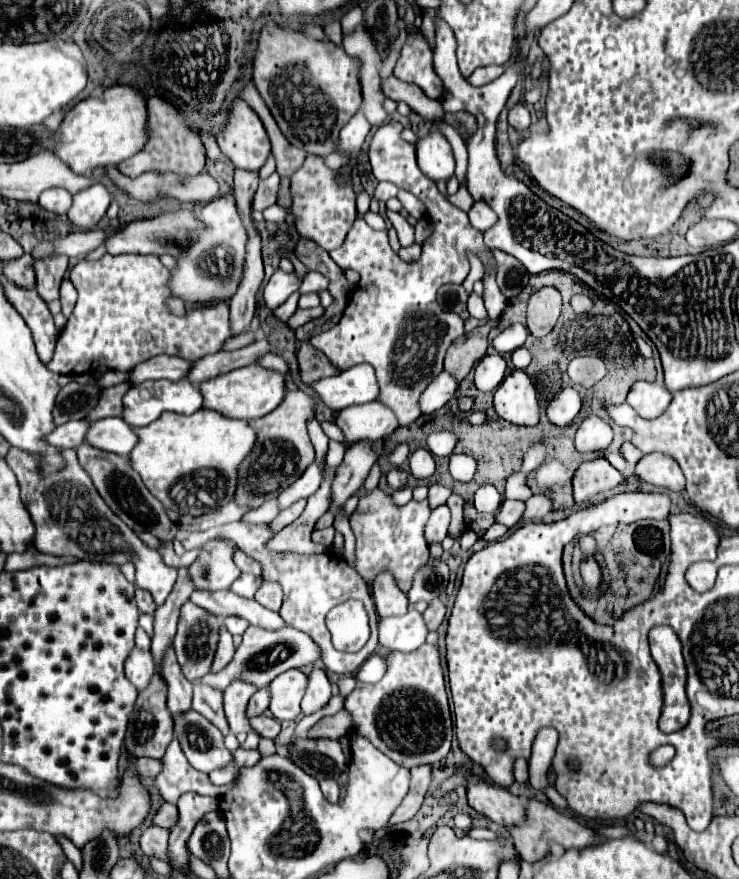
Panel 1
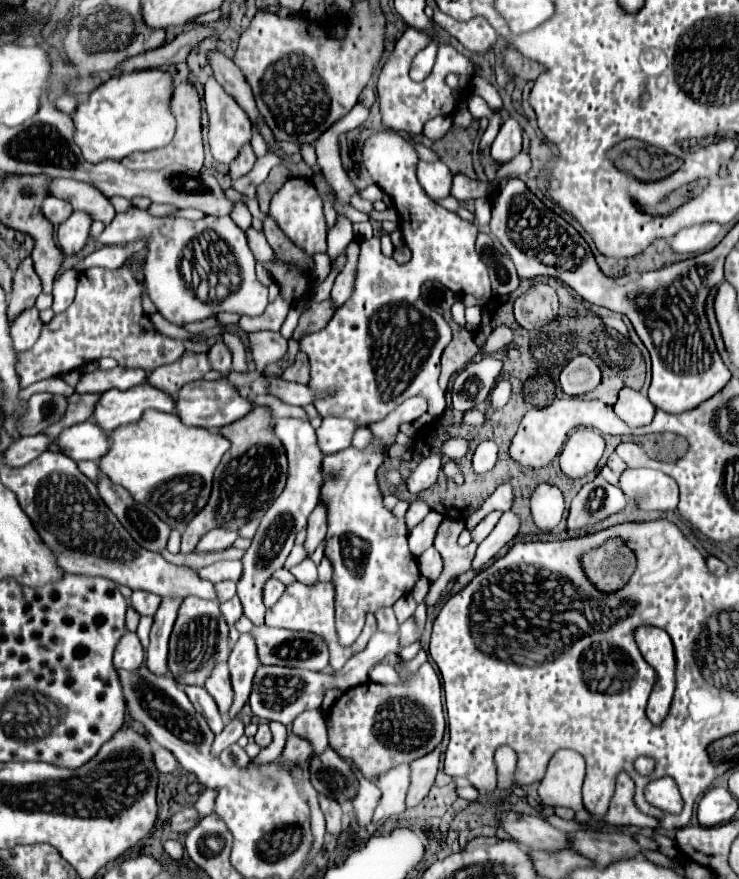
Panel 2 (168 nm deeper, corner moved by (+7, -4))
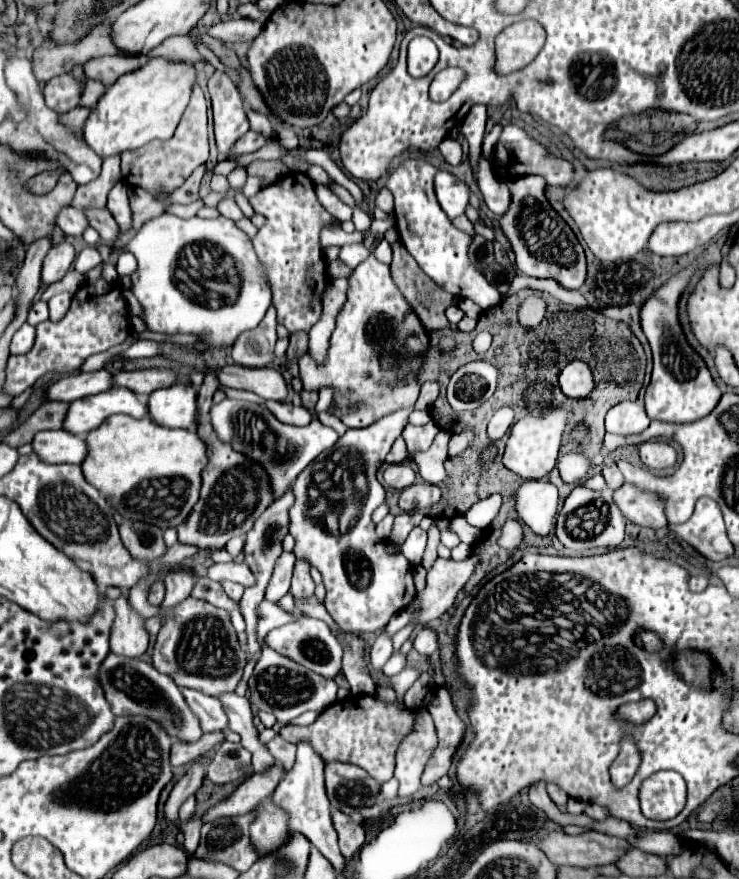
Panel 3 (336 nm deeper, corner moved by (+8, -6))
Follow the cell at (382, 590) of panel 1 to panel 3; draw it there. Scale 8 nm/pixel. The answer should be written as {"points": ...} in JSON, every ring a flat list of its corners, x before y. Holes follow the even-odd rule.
{"points":[[381,634,373,646,369,648,369,666,373,670,381,670,383,664,391,658,393,654,393,644,391,644,391,638,387,634]]}

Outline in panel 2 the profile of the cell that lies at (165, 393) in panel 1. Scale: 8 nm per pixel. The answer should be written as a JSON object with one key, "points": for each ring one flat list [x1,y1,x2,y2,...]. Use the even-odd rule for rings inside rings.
{"points":[[146,382,124,392,108,390,98,402,94,420,104,426,106,432,112,432,118,426,136,424,148,408,160,412,176,412,176,398]]}

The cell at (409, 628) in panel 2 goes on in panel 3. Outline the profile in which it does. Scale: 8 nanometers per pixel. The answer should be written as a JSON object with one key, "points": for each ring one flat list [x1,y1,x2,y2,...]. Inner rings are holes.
{"points":[[395,650,393,656,389,658,389,662,383,666,383,674,385,674,385,676,395,676,395,674,399,674,403,668,405,668,405,656]]}

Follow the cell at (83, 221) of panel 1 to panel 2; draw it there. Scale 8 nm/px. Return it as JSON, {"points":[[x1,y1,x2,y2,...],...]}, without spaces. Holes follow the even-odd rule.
{"points":[[80,210,72,212,72,216,58,226,58,242,64,256,78,254,84,248,90,236,90,226,92,226,92,218,88,218,88,214]]}

